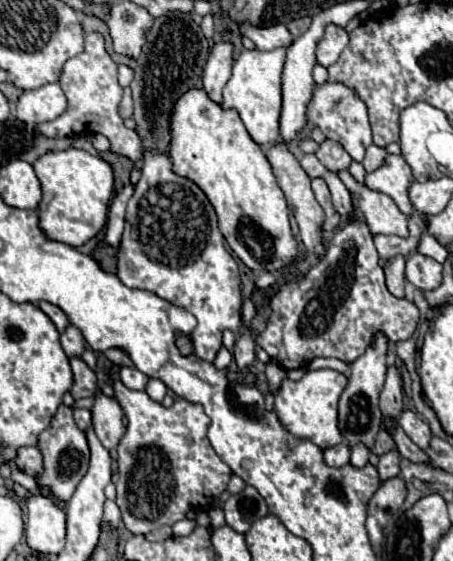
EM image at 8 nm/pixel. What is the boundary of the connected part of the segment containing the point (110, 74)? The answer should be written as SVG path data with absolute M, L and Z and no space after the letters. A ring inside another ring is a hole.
M98 32L86 36L84 52L70 58L64 64L64 72L60 76L60 86L68 98L68 110L46 124L40 124L40 132L48 138L62 136L92 136L104 134L112 142L112 152L130 158L136 162L142 158L142 142L134 130L128 130L118 114L118 104L122 100L122 86L118 84L118 64L104 50L104 38Z

